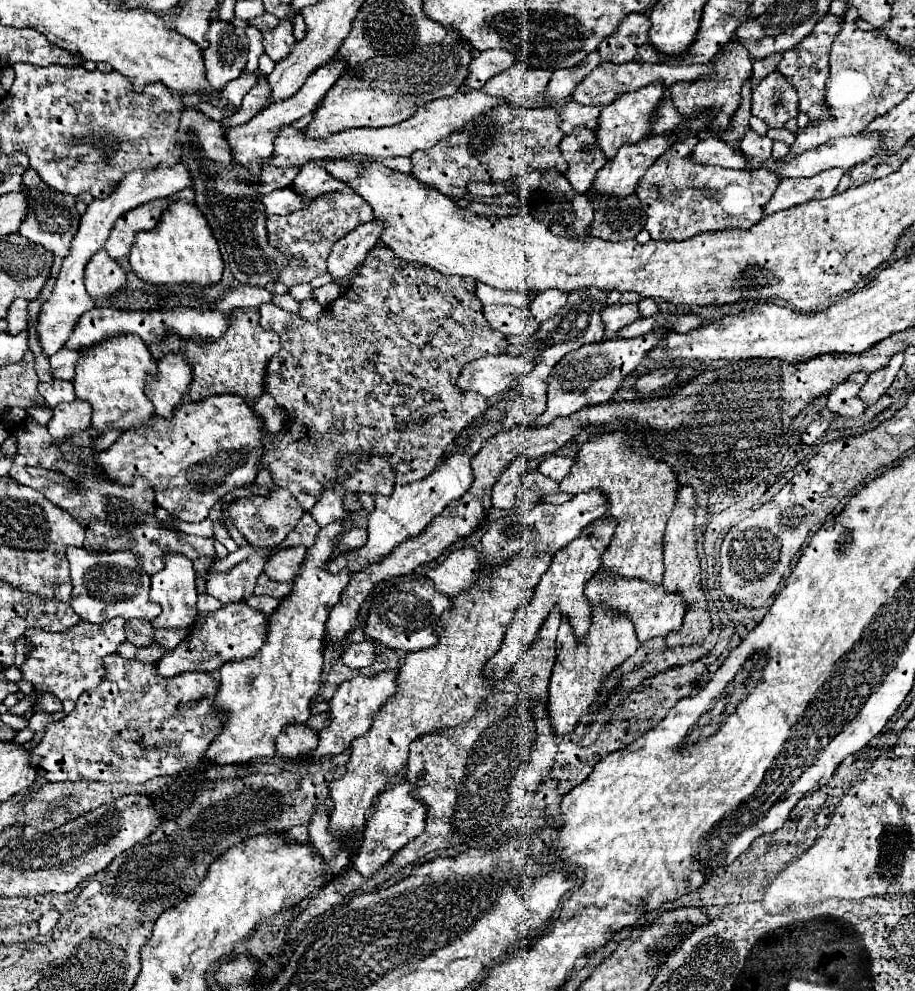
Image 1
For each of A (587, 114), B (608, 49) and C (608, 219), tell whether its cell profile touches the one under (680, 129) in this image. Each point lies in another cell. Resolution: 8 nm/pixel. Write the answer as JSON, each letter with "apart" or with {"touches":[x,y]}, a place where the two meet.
{"A":"apart","B":"apart","C":{"touches":[642,208]}}

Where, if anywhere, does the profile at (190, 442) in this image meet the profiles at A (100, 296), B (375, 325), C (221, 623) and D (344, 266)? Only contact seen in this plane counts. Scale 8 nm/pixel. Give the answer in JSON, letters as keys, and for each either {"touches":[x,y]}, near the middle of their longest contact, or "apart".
{"A":"apart","B":{"touches":[262,449]},"C":"apart","D":"apart"}

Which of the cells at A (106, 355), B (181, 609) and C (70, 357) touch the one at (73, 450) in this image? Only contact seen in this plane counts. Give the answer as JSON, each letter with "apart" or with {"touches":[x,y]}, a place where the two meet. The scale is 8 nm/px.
{"A":{"touches":[94,429]},"B":{"touches":[165,561]},"C":"apart"}

